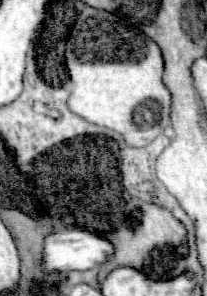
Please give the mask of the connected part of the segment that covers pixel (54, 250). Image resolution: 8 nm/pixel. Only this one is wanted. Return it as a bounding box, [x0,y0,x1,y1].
[44,229,114,271]

